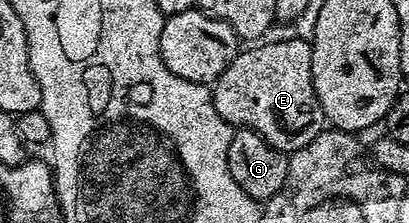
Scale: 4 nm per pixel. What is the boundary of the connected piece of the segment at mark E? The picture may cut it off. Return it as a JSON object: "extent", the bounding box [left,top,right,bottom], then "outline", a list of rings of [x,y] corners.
{"extent":[213,38,325,154],"outline":[[[292,38],[267,43],[244,47],[233,62],[229,62],[213,85],[215,109],[228,124],[251,128],[261,134],[269,146],[290,154],[301,150],[301,146],[309,146],[309,142],[325,130],[321,102],[313,86],[311,42]]]}

